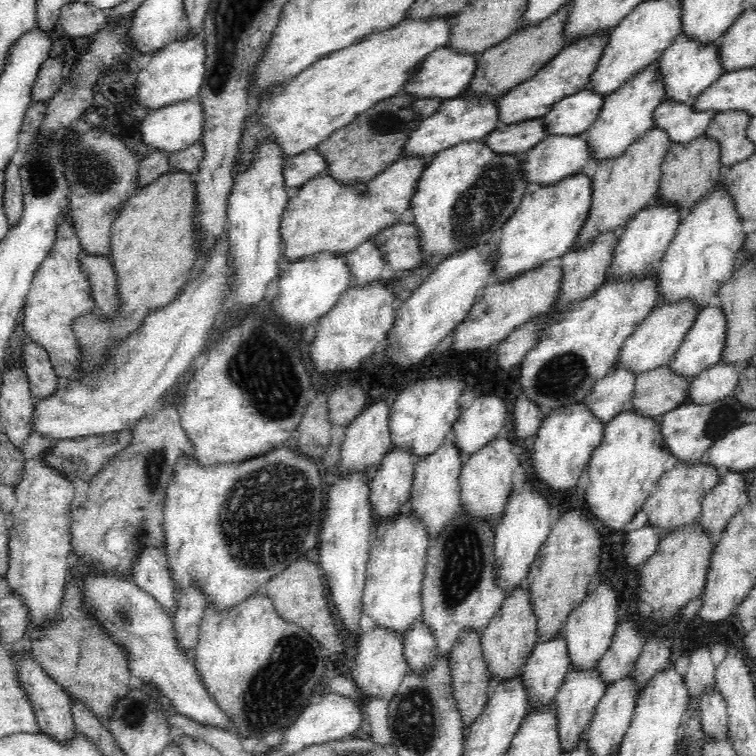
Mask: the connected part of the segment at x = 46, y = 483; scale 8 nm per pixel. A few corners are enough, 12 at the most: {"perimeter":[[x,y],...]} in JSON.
{"perimeter":[[41,454],[14,484],[6,581],[43,627],[72,566],[76,488]]}

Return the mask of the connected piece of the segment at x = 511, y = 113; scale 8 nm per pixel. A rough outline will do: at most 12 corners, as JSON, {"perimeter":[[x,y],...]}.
{"perimeter":[[610,29],[568,43],[498,99],[500,124],[543,117],[589,84]]}

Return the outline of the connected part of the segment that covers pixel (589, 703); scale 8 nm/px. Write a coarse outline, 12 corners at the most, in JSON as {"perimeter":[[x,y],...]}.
{"perimeter":[[599,664],[570,668],[555,694],[562,752],[594,718]]}

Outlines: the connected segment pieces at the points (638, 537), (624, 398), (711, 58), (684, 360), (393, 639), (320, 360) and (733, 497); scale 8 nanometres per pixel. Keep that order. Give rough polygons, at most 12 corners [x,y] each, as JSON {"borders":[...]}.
{"borders":[[[652,523],[626,533],[622,554],[640,569],[654,554],[664,527]],[[613,365],[585,396],[600,421],[632,402],[637,374]],[[680,33],[658,63],[666,98],[694,102],[726,72],[720,42]],[[703,308],[670,367],[694,378],[722,359],[726,313]],[[398,629],[359,633],[349,677],[390,702],[409,670]],[[388,281],[346,290],[308,348],[317,372],[353,370],[387,342]],[[727,470],[704,495],[700,523],[720,540],[748,502],[746,472]]]}

